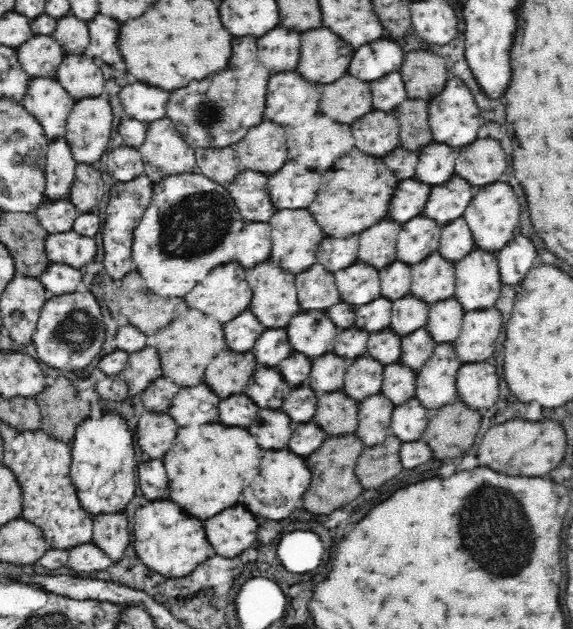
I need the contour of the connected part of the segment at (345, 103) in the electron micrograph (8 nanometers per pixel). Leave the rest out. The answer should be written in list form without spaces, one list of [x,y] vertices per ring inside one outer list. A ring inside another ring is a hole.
[[[344,75],[338,83],[324,85],[322,89],[320,111],[336,123],[352,125],[372,109],[374,104],[370,85],[352,75]]]

